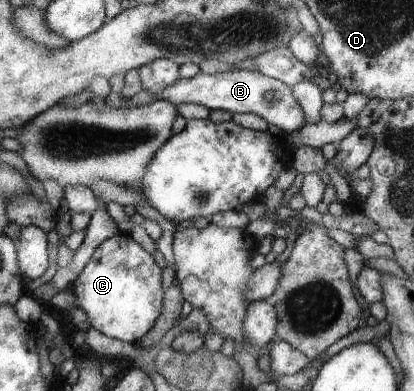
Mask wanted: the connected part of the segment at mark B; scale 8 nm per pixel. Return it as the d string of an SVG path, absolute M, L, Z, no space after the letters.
M247 69L224 71L218 74L199 72L190 79L180 78L174 84L153 93L158 100L171 102L175 107L179 104L194 103L208 108L208 110L228 110L228 112L252 112L274 124L282 130L284 137L293 130L300 131L307 124L304 111L296 98L292 87L286 86L280 80Z

